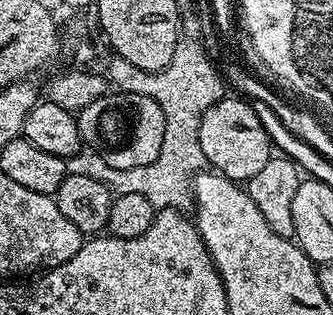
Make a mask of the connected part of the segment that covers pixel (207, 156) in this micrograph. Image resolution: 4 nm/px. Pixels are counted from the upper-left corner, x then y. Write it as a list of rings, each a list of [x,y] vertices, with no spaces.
[[[222,97],[206,113],[202,113],[202,125],[198,129],[198,141],[202,145],[204,162],[211,170],[225,175],[227,179],[246,181],[262,170],[262,165],[274,157],[272,138],[266,133],[258,113],[244,97]]]

